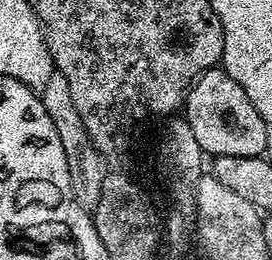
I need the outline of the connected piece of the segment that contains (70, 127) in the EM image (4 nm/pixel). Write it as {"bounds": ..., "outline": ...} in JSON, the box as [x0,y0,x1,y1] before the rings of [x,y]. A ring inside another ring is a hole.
{"bounds":[39,72,107,211],"outline":[[[53,72],[51,79],[39,90],[39,96],[47,115],[51,115],[51,123],[55,123],[55,131],[59,134],[59,143],[63,143],[63,155],[67,155],[67,171],[71,175],[71,187],[75,199],[87,211],[99,203],[99,195],[103,191],[103,179],[107,172],[106,158],[87,135],[87,127],[83,127],[83,119],[79,119],[79,111],[75,111],[75,99],[71,99],[71,86],[59,72]]]}

